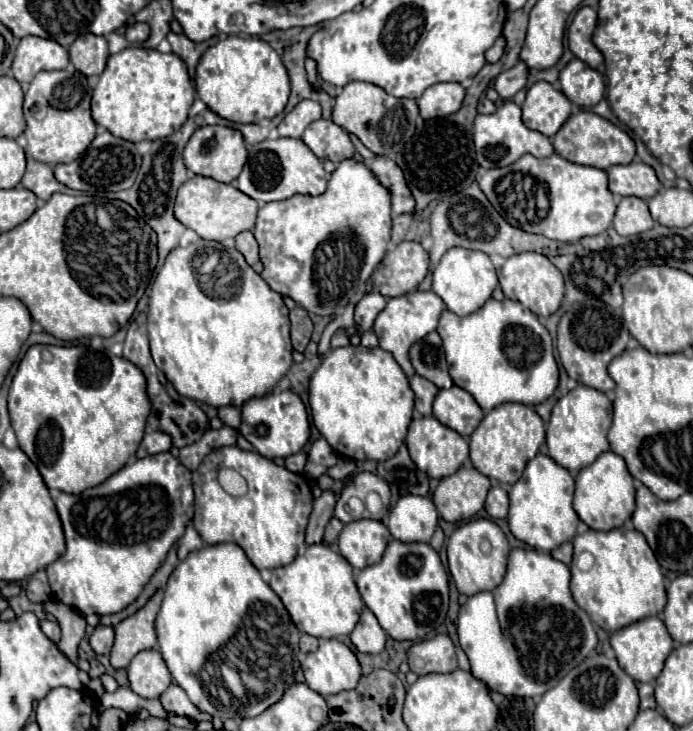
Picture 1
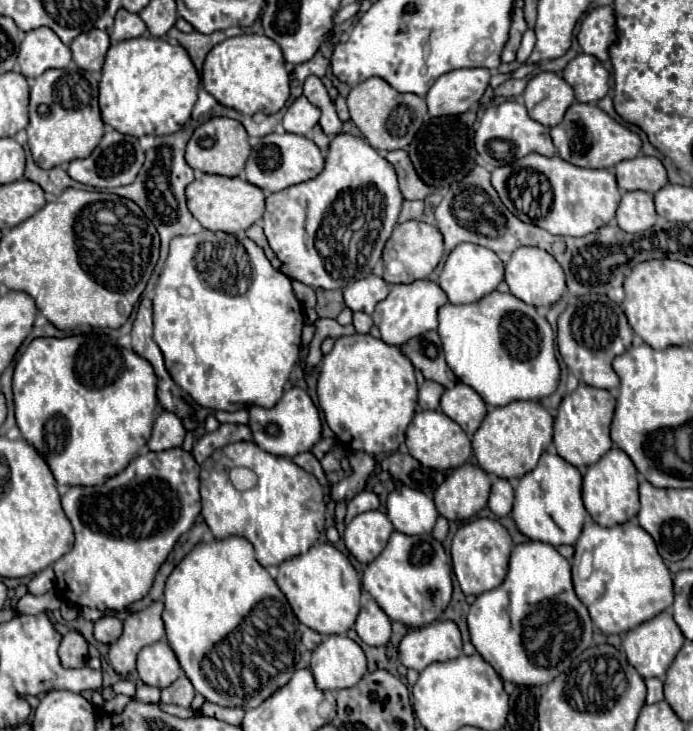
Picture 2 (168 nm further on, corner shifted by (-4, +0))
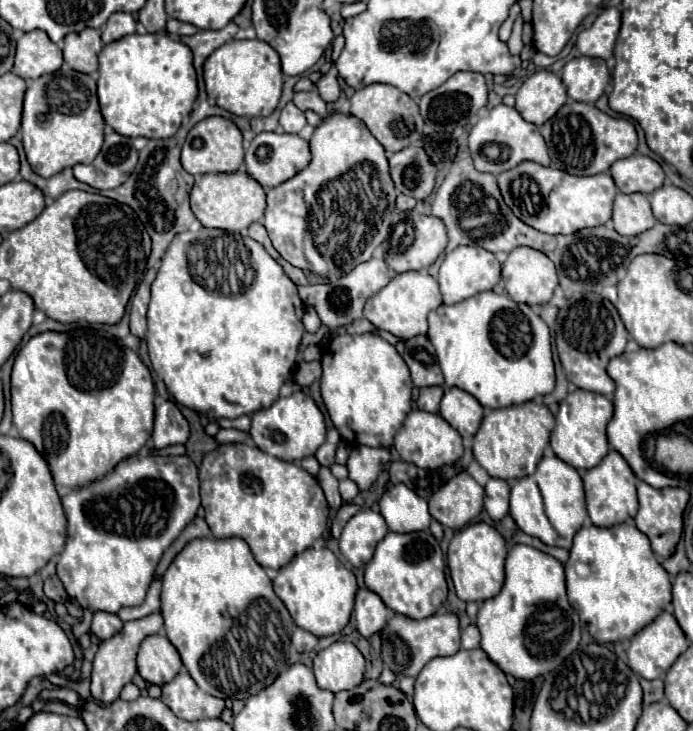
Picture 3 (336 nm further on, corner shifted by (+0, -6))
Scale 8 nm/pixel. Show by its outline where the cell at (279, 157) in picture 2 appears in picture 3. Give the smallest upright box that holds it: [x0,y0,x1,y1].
[246,133,312,187]

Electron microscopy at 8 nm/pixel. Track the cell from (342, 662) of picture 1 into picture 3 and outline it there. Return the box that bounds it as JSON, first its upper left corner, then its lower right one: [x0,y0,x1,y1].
[312,641,364,691]

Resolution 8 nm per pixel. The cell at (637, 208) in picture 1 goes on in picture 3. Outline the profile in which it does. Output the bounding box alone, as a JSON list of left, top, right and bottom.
[612,193,656,235]

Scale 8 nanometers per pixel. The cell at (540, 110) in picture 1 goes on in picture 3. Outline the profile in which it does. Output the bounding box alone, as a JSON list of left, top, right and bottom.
[516,71,566,127]

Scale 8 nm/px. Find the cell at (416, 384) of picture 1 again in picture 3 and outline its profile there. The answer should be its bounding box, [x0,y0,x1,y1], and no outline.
[416,387,442,413]

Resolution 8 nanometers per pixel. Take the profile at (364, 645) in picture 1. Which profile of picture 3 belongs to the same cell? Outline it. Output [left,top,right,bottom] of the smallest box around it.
[354,589,388,639]

